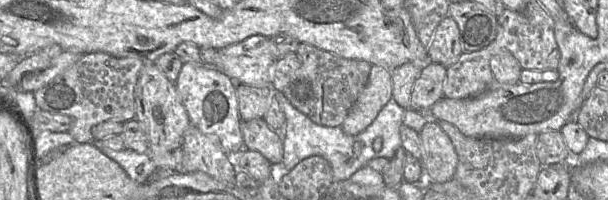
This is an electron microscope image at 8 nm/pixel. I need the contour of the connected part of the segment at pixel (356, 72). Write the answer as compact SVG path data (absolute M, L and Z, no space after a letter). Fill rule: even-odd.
M300 43L296 54L300 58L301 67L282 94L314 123L327 127L341 127L368 82L372 65L364 60L342 58L305 43Z

